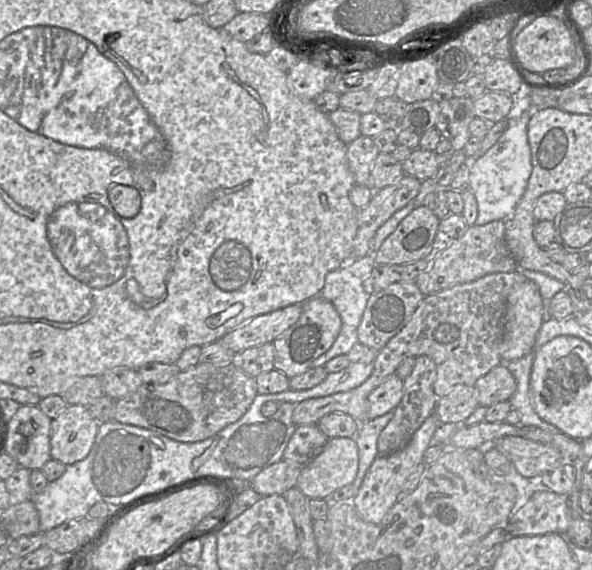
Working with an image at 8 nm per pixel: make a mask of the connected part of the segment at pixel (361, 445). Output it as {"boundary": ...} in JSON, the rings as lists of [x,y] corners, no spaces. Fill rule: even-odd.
{"boundary":[[[390,411],[385,415],[375,419],[366,420],[361,423],[361,426],[355,436],[355,441],[358,446],[359,453],[359,468],[357,476],[352,483],[354,488],[360,488],[369,467],[378,457],[378,437],[381,431],[392,420],[393,416],[394,411]]]}

